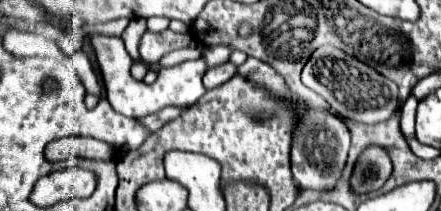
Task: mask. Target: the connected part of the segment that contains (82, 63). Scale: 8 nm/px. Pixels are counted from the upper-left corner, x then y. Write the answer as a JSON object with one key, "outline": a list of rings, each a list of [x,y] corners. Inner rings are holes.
{"outline":[[[78,50],[74,56],[70,56],[70,62],[74,64],[74,68],[76,68],[76,72],[78,72],[78,76],[80,76],[82,84],[86,88],[86,92],[100,98],[103,94],[103,88],[98,74],[92,68],[90,60],[88,60],[88,56],[82,50]]]}

